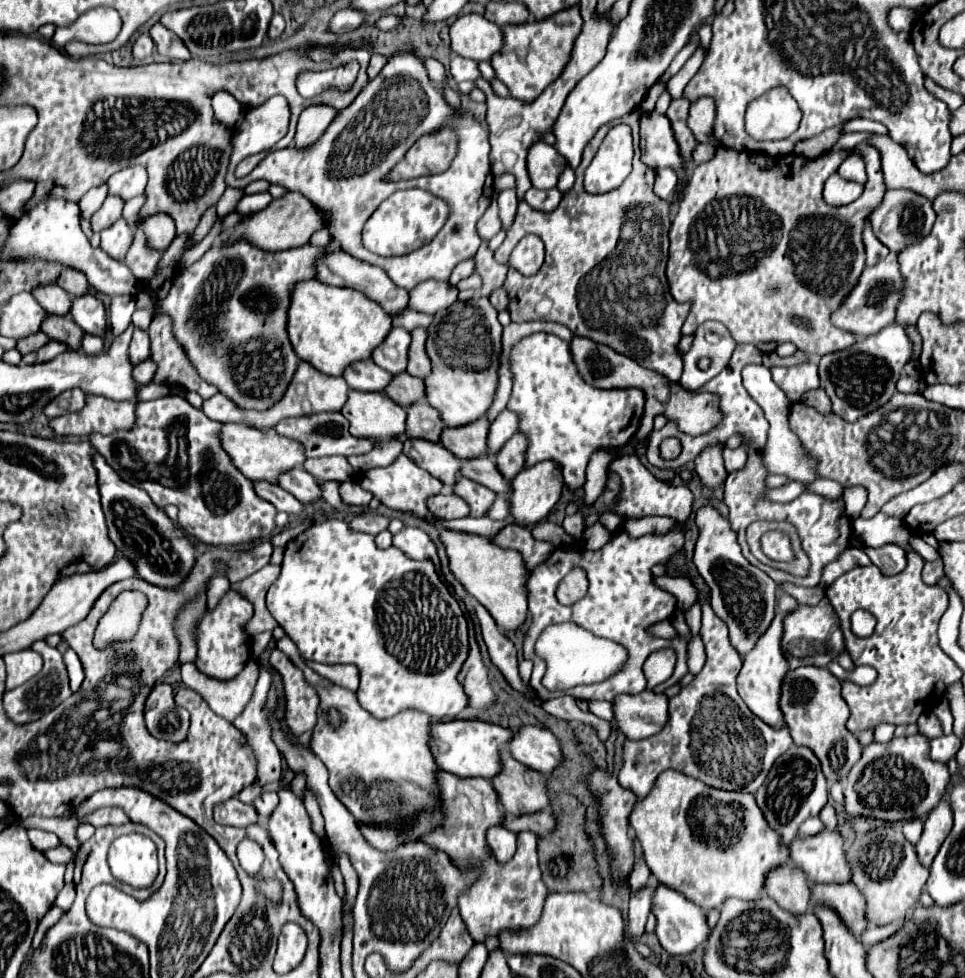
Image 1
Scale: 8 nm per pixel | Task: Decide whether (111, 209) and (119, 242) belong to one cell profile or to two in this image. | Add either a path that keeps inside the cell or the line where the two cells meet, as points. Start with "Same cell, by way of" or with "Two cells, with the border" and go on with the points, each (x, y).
Two cells, with the border (100, 233), (102, 233), (102, 230), (108, 229), (112, 224), (114, 224), (114, 222), (117, 222), (120, 218), (123, 218)

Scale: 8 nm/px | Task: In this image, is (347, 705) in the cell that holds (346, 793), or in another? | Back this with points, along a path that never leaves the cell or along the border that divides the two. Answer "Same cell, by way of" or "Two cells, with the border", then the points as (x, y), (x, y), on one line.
Same cell, by way of (364, 748)

